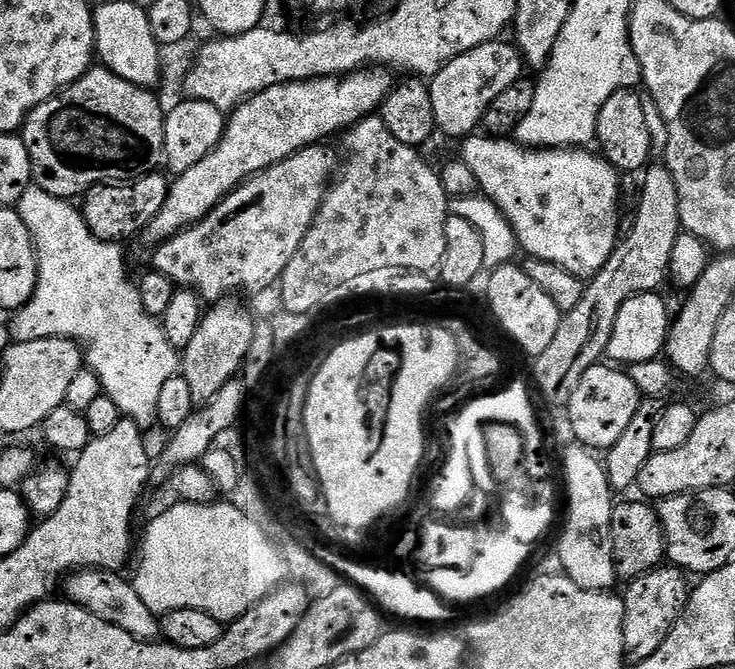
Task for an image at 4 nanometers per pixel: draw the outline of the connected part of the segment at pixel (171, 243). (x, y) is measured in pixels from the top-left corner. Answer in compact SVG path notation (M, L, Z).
M324 146L304 148L294 153L290 158L270 166L259 176L252 176L239 184L217 208L206 214L206 218L155 245L153 252L156 253L152 256L151 267L166 274L166 278L173 280L181 289L194 290L204 302L222 300L240 291L266 291L271 284L273 287L279 281L286 266L290 266L290 258L294 258L298 246L302 246L302 238L306 238L306 230L310 230L324 195L328 193L330 181L337 171L335 168L336 156L327 152Z

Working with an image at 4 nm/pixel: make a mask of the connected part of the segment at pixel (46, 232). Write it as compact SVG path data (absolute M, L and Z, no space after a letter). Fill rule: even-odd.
M35 186L22 194L18 211L36 248L38 278L32 300L11 313L8 335L15 342L34 342L34 338L51 336L75 340L86 349L87 367L100 380L103 395L118 406L121 417L134 421L142 430L148 430L151 424L157 423L158 393L172 376L181 371L181 353L170 346L163 323L142 306L139 287L128 277L123 247L94 238L90 226L86 226L83 211L74 205Z

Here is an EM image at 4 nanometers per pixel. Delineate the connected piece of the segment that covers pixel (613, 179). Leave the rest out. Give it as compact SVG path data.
M473 134L463 139L459 144L461 144L460 158L466 166L470 166L470 170L474 170L474 178L479 191L487 199L493 200L496 203L496 209L511 222L512 229L516 231L516 243L519 251L525 257L554 262L554 266L562 266L570 274L581 278L595 276L597 272L602 270L602 266L606 266L606 262L610 262L610 254L614 254L616 245L622 236L622 228L620 232L620 180L622 180L622 176L613 168L610 161L604 159L603 155L597 154L595 151L593 151L594 153L588 152L592 150L585 150L580 146L575 148L530 148L521 146L512 138L497 138L487 134Z

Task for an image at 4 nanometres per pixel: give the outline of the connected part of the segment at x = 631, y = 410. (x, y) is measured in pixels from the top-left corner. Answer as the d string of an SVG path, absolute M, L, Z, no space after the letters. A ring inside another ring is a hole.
M601 362L590 366L586 374L574 386L574 394L568 400L568 424L572 432L577 436L579 443L589 450L607 450L622 438L622 433L630 422L634 422L634 416L638 413L642 397L638 386L628 377L627 371L613 366L608 362Z

